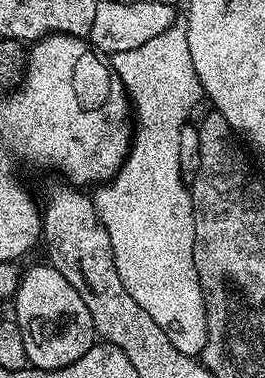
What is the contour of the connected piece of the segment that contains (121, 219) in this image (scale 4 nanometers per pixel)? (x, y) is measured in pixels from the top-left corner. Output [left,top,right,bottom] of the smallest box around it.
[94,24,207,358]

